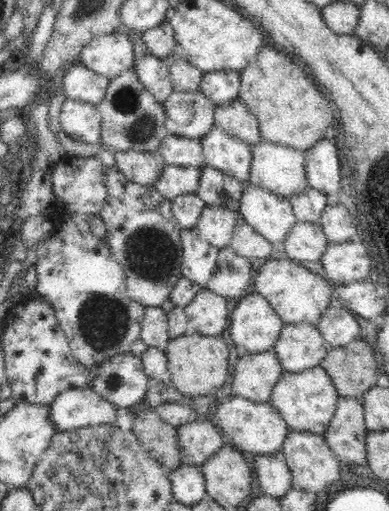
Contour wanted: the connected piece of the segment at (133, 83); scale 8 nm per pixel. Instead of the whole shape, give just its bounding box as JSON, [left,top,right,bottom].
[95,69,170,152]

